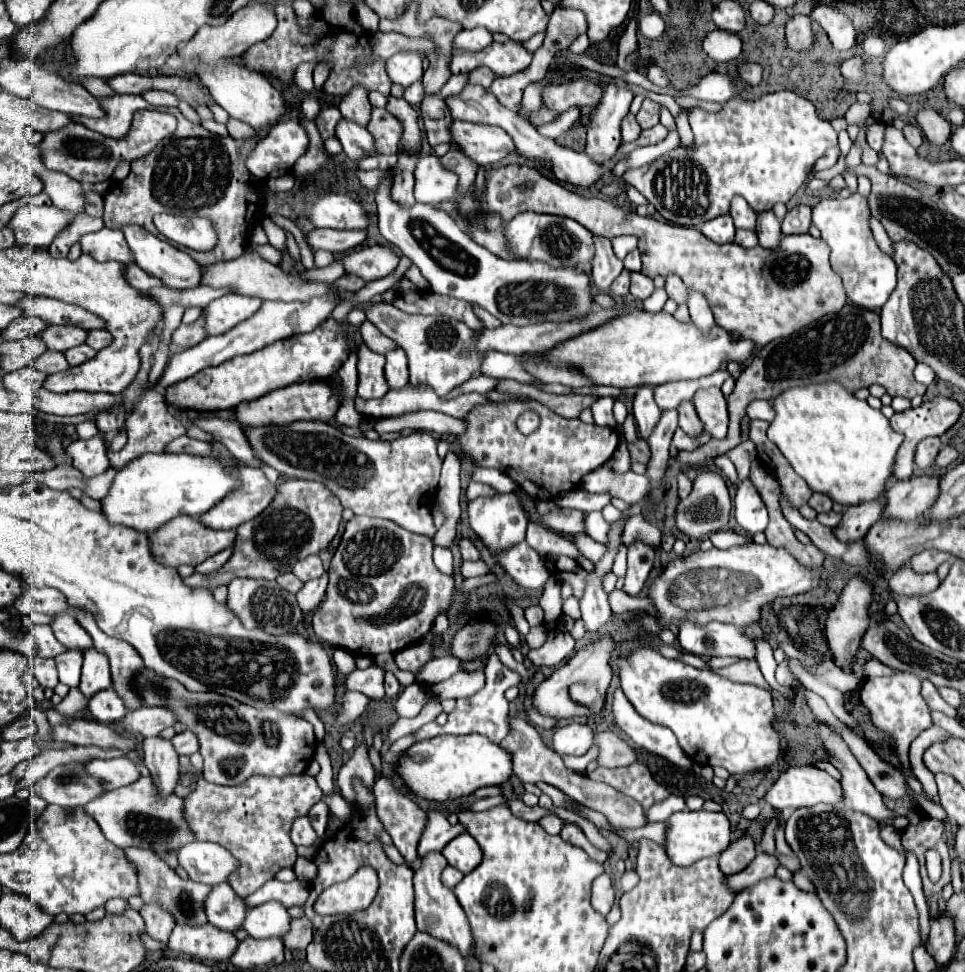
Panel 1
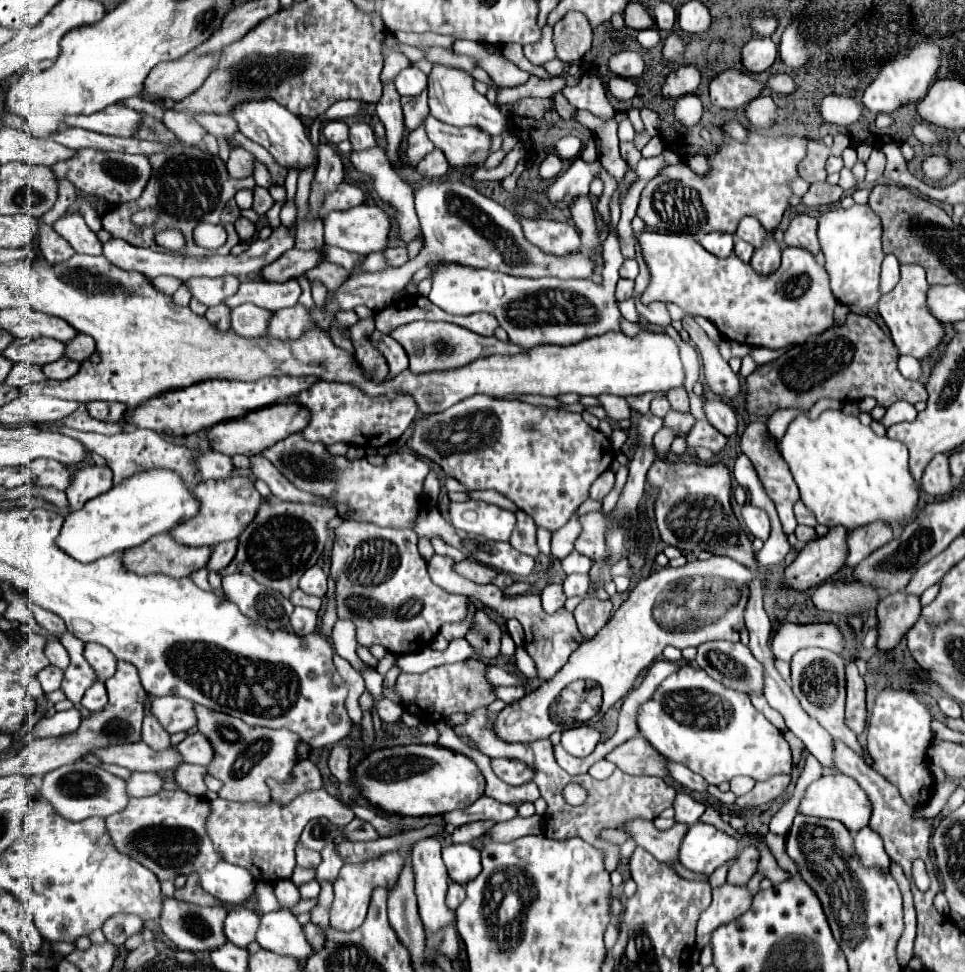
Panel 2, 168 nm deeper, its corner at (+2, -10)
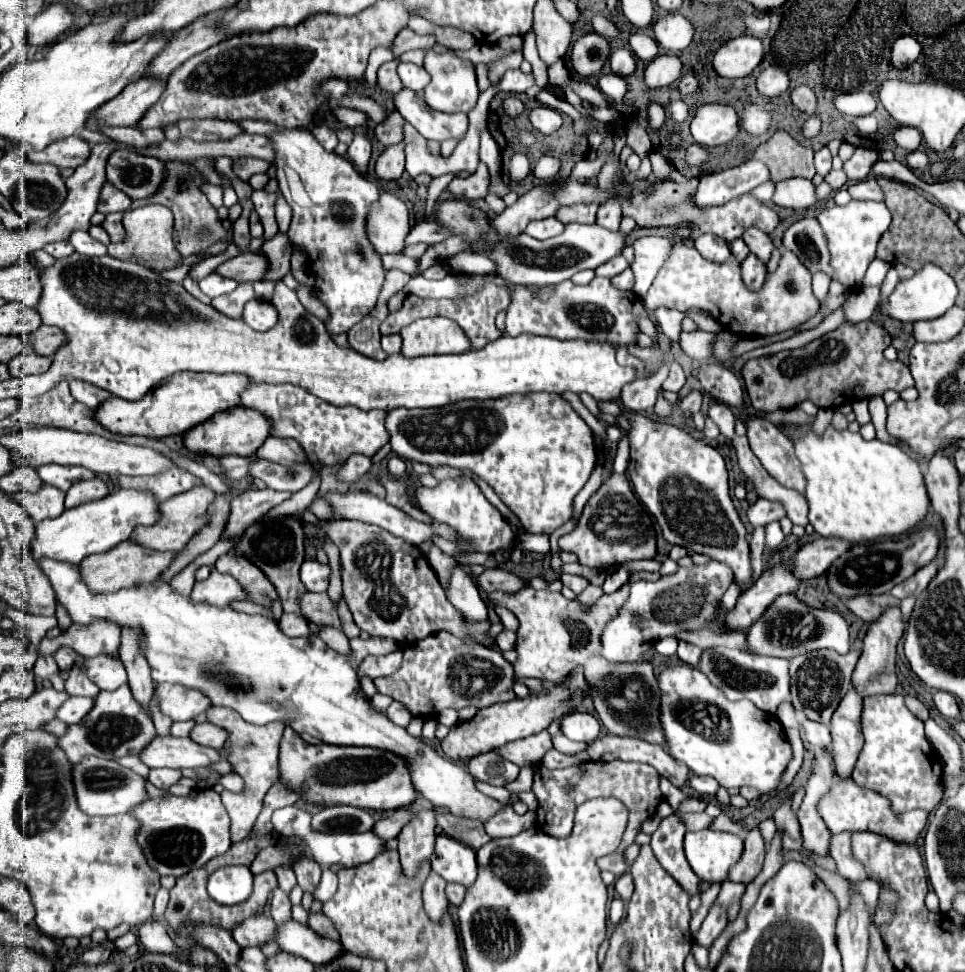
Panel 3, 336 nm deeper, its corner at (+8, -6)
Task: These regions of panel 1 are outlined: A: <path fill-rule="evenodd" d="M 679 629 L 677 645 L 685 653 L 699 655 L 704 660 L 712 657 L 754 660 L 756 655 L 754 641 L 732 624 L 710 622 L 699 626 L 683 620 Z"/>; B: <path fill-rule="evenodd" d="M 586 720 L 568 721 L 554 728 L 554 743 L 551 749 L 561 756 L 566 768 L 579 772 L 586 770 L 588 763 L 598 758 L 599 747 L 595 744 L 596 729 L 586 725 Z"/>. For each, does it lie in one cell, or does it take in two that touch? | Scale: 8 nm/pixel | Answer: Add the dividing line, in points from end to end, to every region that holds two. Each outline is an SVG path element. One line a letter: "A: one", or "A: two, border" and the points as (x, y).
A: one
B: two, border (594, 743), (583, 754), (563, 754), (561, 756)

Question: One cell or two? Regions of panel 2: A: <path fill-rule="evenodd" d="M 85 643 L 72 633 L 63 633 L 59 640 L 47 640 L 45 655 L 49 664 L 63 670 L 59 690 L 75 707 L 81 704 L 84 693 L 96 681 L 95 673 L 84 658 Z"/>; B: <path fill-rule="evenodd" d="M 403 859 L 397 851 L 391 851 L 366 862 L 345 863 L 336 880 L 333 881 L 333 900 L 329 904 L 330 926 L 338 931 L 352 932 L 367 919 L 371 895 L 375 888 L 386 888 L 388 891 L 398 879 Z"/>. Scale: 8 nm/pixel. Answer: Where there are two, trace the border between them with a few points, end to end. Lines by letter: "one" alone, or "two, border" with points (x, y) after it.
A: two, border (59, 639), (69, 658), (69, 663), (63, 670)
B: one

